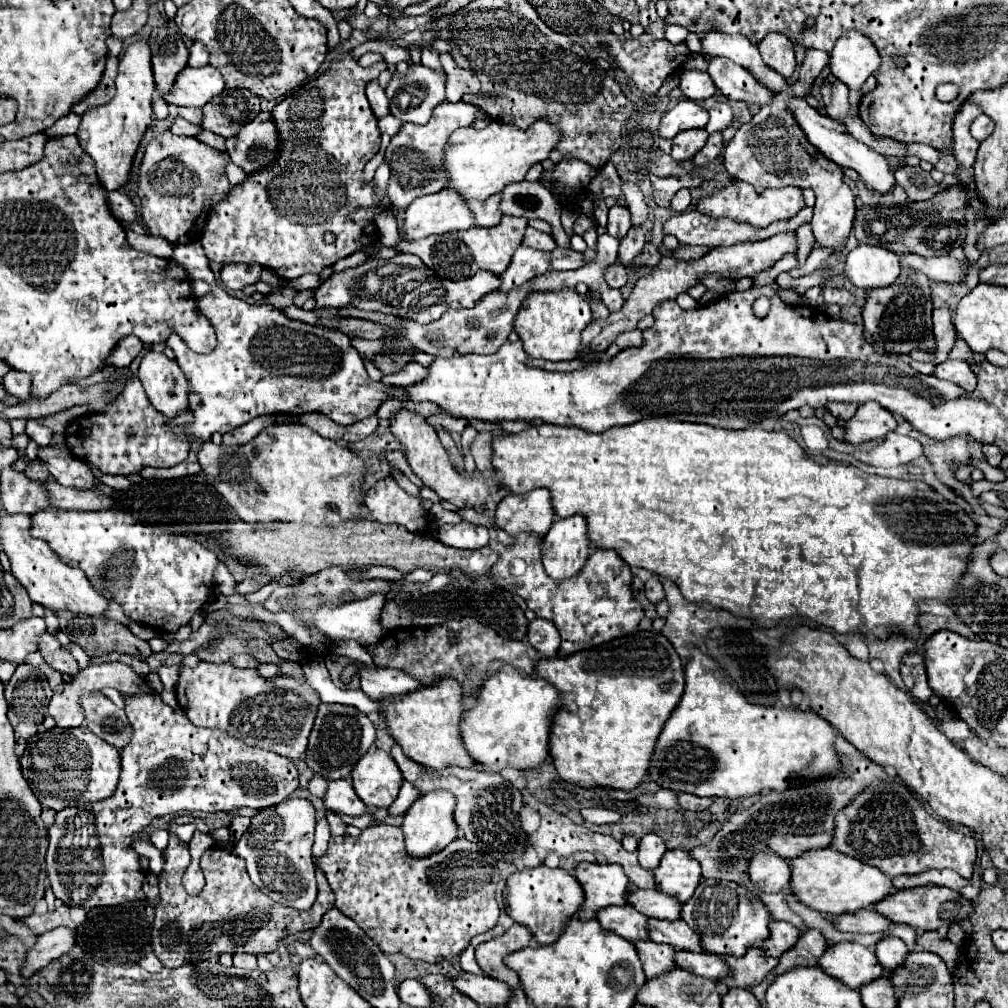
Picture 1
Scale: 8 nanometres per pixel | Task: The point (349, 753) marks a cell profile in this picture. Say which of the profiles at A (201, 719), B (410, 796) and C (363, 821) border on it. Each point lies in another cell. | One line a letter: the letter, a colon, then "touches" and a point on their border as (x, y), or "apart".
A: touches (310, 730)
B: apart
C: apart

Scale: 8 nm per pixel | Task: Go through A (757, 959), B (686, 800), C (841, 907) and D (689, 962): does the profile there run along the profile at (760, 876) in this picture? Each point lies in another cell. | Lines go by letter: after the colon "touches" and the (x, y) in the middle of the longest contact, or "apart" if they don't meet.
A: apart
B: apart
C: touches (790, 875)
D: apart

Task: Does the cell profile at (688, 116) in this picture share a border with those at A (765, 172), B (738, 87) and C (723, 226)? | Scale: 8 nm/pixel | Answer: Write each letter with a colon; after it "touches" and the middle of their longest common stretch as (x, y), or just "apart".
A: apart
B: apart
C: apart

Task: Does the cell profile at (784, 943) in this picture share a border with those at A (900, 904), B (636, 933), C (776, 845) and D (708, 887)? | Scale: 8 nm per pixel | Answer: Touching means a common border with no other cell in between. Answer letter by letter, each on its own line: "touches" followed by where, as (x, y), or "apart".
A: apart
B: apart
C: apart
D: touches (769, 933)

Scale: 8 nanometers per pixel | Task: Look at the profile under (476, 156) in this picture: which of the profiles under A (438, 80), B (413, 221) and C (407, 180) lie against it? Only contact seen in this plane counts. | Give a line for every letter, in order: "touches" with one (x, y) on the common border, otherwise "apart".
A: apart
B: touches (457, 192)
C: touches (443, 151)

